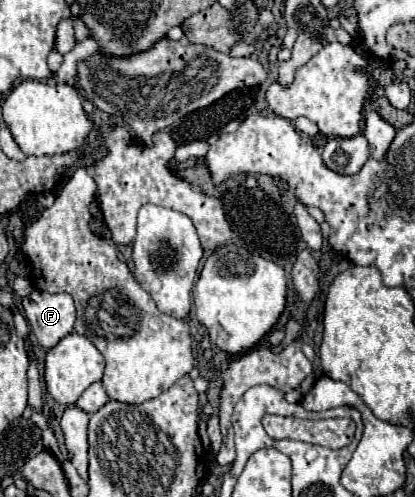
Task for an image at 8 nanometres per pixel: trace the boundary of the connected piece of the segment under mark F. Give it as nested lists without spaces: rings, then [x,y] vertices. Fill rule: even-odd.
[[[33,290],[23,298],[23,310],[31,332],[45,350],[53,348],[61,338],[73,332],[75,304],[69,294]]]

